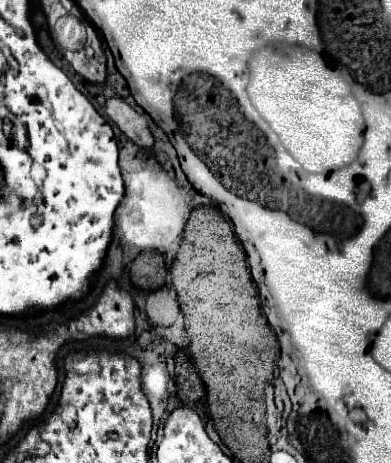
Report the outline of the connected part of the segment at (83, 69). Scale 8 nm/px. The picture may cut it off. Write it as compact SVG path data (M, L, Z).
M87 33L87 43L81 51L67 51L65 59L71 67L89 83L103 85L105 83L105 53L101 49L101 41L97 33Z

